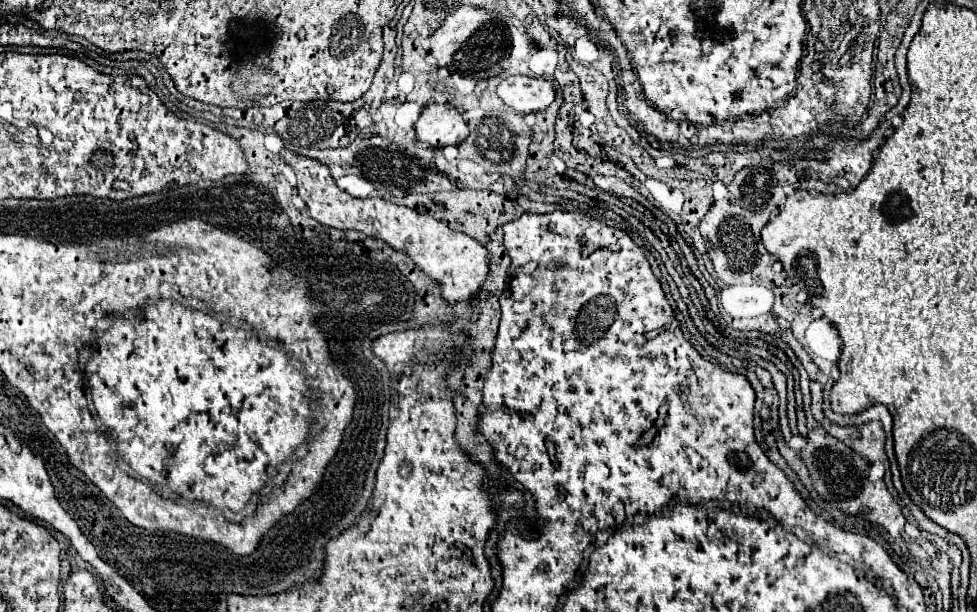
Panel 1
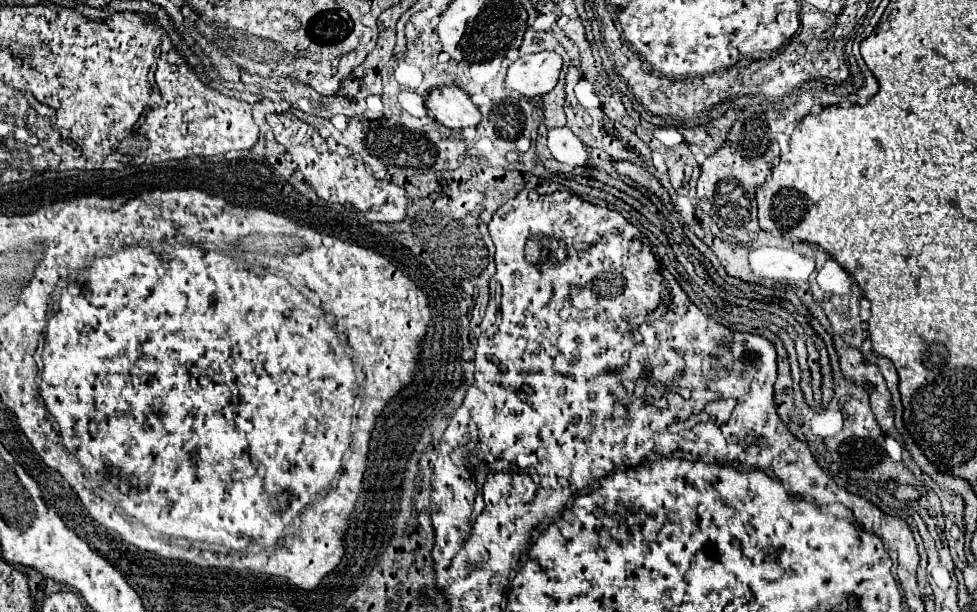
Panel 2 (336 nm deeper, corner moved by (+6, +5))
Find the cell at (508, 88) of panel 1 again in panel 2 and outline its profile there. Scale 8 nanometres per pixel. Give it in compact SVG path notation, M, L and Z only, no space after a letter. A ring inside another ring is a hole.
M556 52L522 56L510 64L506 74L506 88L526 98L538 98L548 94L556 86L560 70L562 58Z

